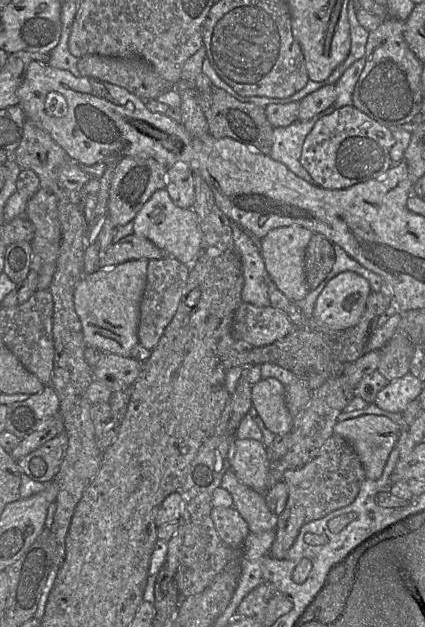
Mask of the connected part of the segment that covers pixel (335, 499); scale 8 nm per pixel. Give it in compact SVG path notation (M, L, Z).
M335 434L325 441L317 455L303 467L286 471L283 481L288 487L288 501L285 510L278 516L276 538L271 547L272 557L285 559L305 524L350 505L357 498L365 479L358 454L346 439Z

